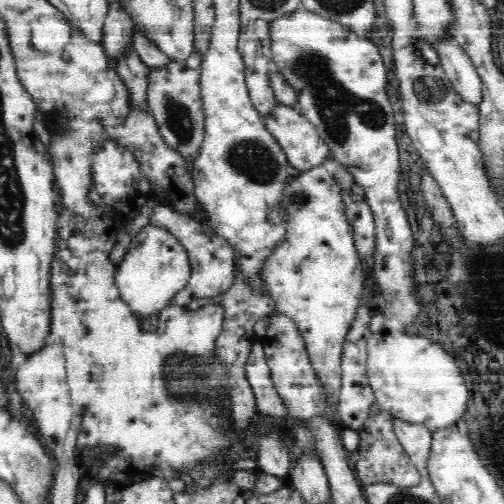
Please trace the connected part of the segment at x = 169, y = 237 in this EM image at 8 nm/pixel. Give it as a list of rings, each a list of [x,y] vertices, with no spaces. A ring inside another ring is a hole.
[[[148,222],[133,236],[123,260],[117,266],[116,286],[134,312],[148,317],[171,304],[171,300],[187,287],[192,278],[192,265],[187,247],[163,224]]]

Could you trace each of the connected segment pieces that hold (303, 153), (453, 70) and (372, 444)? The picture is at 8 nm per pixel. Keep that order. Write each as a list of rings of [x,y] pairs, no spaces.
[[[279,104],[273,112],[266,121],[268,131],[277,138],[294,168],[305,173],[333,158],[331,148],[300,110]]]
[[[452,39],[440,50],[439,60],[456,94],[468,105],[479,108],[483,101],[483,82],[471,59]]]
[[[376,402],[372,404],[364,426],[357,432],[359,436],[358,462],[354,466],[357,480],[362,486],[375,483],[389,483],[395,487],[412,487],[420,483],[421,477],[411,462],[406,450],[394,435],[394,417],[382,410]]]

